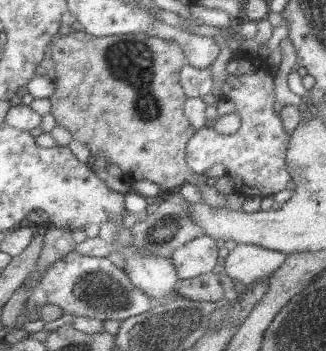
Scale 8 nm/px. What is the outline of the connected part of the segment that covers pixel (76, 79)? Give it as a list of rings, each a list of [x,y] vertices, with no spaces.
[[[71,31],[54,42],[52,59],[56,90],[49,99],[56,124],[84,143],[91,155],[103,156],[134,181],[150,181],[164,191],[187,183],[198,184],[198,174],[186,162],[186,146],[197,128],[185,113],[189,96],[181,85],[181,68],[188,62],[185,49],[178,42],[153,34],[94,37]]]

